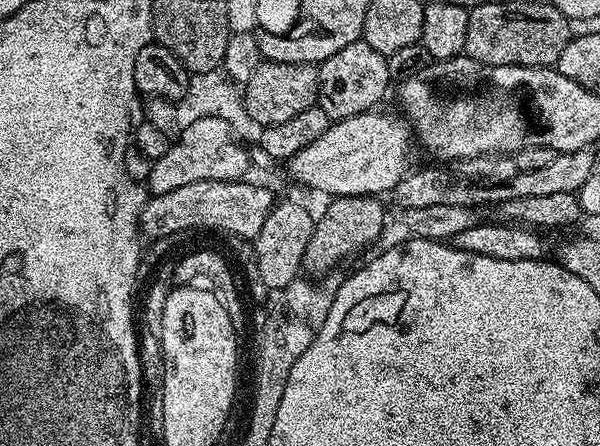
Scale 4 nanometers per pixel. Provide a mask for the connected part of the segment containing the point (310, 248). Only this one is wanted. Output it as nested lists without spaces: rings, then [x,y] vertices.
[[[337,196],[327,201],[321,216],[315,217],[312,237],[306,246],[303,271],[312,278],[323,278],[335,272],[343,260],[372,244],[384,232],[384,208],[375,196]]]

